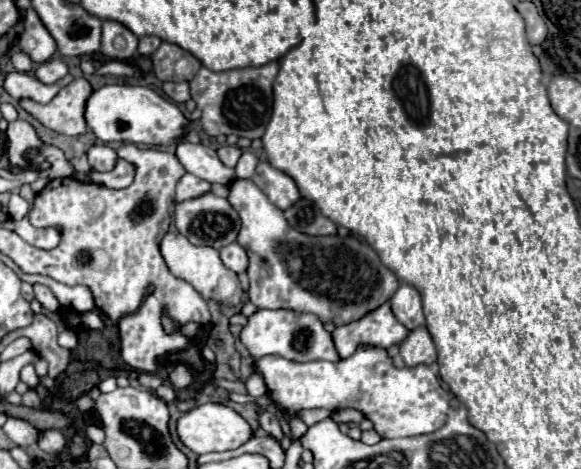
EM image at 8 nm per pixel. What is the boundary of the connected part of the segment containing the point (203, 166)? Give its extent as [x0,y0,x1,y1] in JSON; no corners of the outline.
[176,141,236,185]

